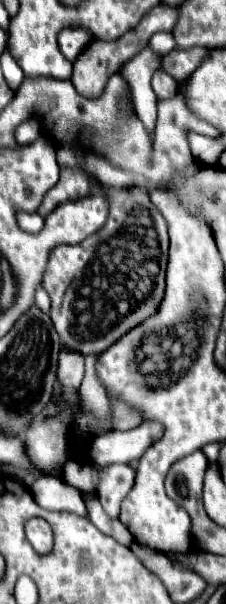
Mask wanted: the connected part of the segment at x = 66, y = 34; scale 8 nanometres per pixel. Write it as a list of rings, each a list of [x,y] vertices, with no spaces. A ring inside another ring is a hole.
[[[64,29],[58,35],[58,45],[60,45],[60,53],[68,59],[68,61],[76,61],[84,47],[94,39],[94,35],[90,31],[76,31],[76,29]]]

